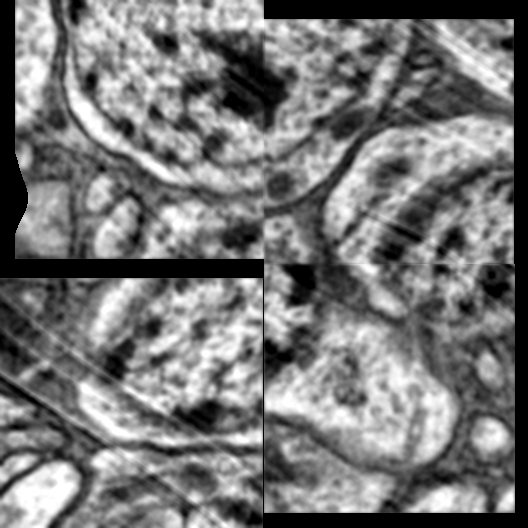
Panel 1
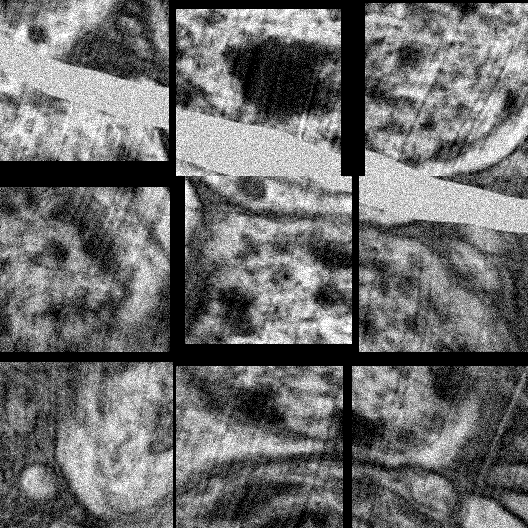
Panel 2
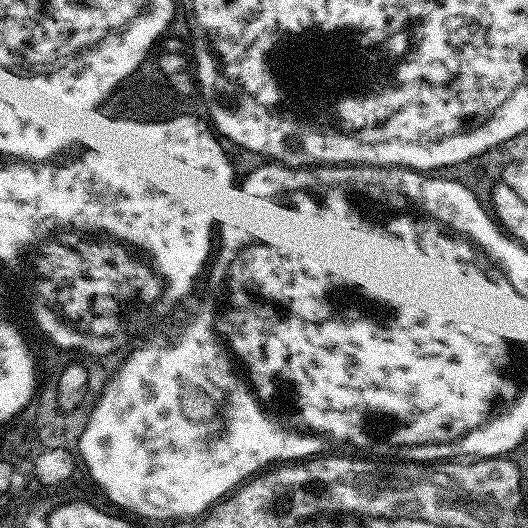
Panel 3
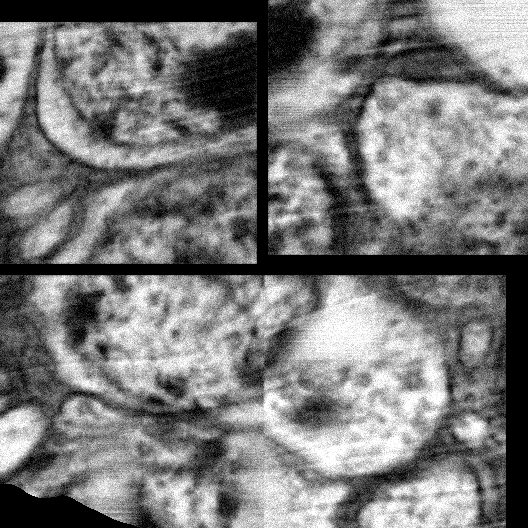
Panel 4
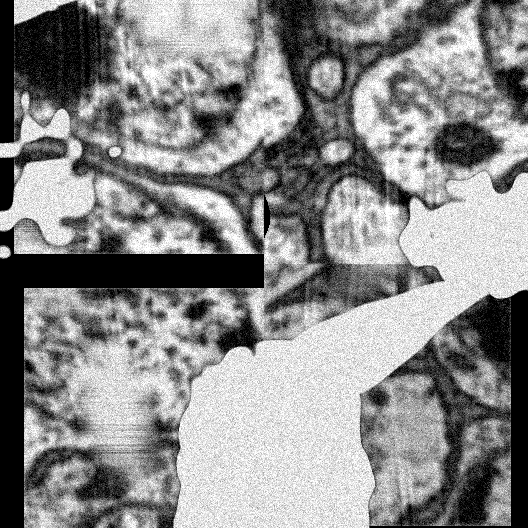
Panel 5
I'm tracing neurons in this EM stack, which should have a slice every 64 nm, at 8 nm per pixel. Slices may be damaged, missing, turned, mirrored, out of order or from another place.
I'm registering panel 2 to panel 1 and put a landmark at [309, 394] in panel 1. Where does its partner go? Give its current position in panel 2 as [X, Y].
[201, 441]

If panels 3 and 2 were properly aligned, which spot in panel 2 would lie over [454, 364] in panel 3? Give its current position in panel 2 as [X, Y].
[405, 379]

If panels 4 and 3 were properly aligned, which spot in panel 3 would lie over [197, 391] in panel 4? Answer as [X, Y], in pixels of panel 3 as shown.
[350, 426]

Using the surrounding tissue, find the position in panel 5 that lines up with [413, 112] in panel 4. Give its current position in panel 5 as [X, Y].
[397, 403]

